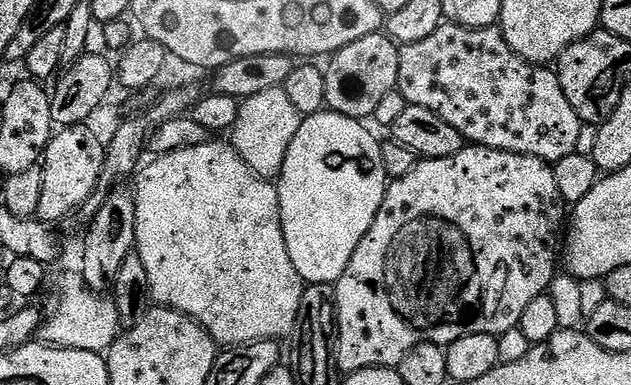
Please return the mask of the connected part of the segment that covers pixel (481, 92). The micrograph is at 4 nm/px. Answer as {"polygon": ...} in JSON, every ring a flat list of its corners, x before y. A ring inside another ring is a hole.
{"polygon":[[445,23,434,31,434,35,421,39,419,43,401,45,396,88,410,105,434,111,438,119,446,119,454,131,463,135,465,142,473,145,530,155,549,163,566,159,566,155,576,152,582,122,574,107,570,107,560,80,551,68,523,61,508,46,499,28,467,29]]}

